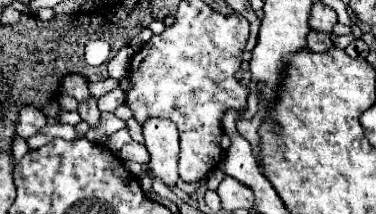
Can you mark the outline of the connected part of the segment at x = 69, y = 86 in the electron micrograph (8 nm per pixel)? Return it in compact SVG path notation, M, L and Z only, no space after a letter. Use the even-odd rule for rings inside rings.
M68 74L62 78L62 84L60 84L60 90L62 94L68 94L68 96L74 96L78 102L84 102L90 98L90 90L88 90L88 80L78 76L78 74Z

